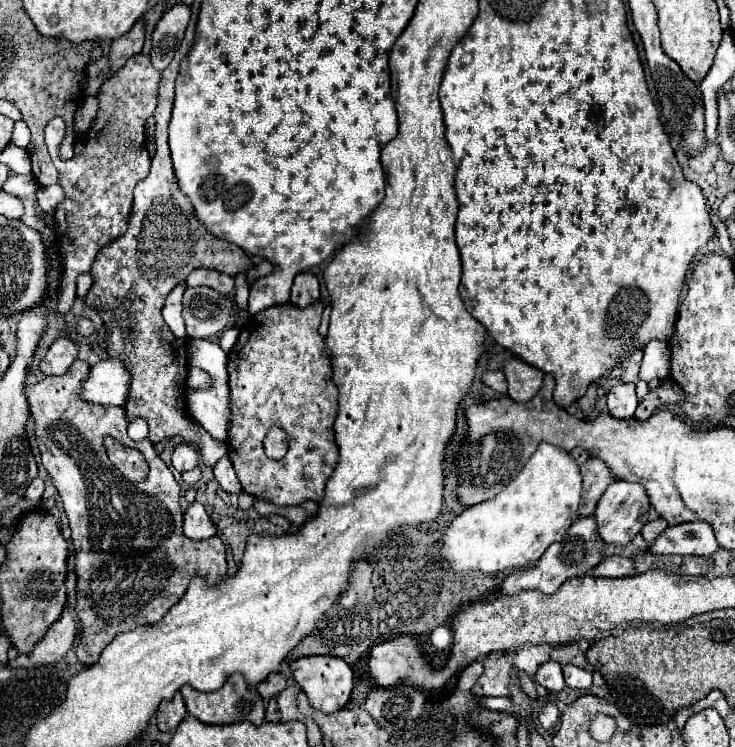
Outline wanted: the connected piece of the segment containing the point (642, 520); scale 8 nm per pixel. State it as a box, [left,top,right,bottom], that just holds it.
[593,481,649,545]

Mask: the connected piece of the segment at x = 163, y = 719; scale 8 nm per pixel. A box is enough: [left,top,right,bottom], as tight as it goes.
[157,691,187,731]

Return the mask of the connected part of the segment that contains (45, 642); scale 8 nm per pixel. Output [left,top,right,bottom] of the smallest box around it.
[9,607,77,667]

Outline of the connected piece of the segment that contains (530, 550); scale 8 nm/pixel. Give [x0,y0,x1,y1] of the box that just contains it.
[439,443,581,575]

